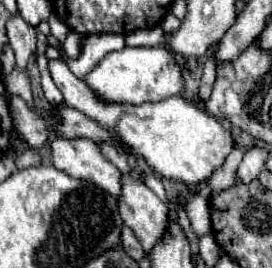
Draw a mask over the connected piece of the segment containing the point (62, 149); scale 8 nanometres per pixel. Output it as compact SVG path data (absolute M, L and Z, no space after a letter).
M59 138L49 142L51 164L57 170L65 170L69 176L93 182L111 196L121 192L121 172L101 154L97 144L89 138Z

